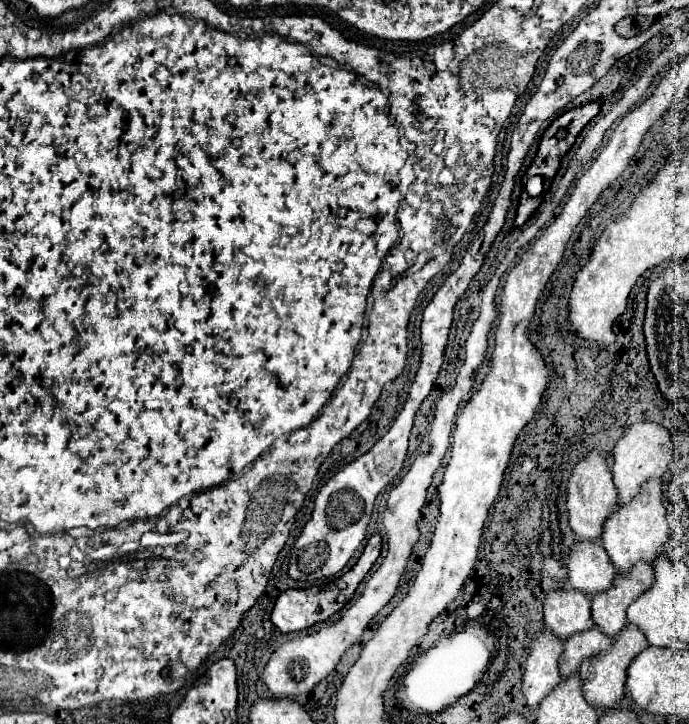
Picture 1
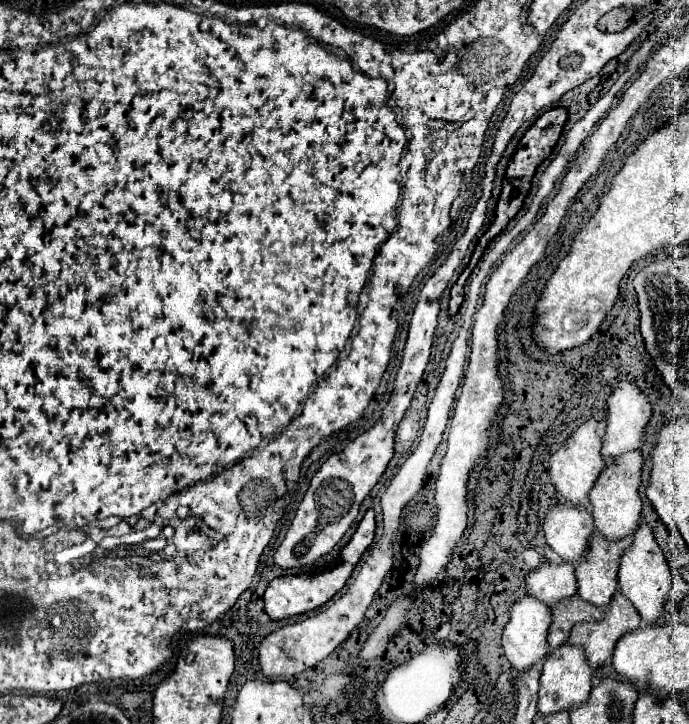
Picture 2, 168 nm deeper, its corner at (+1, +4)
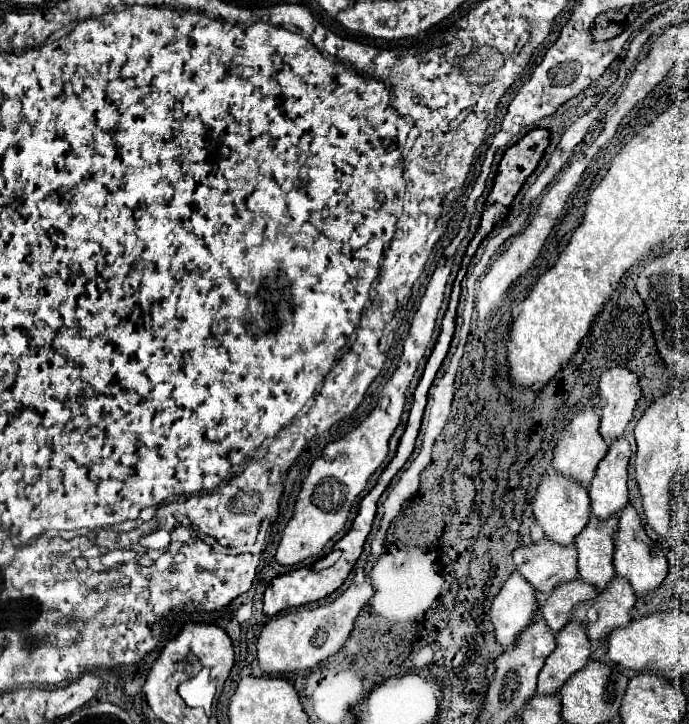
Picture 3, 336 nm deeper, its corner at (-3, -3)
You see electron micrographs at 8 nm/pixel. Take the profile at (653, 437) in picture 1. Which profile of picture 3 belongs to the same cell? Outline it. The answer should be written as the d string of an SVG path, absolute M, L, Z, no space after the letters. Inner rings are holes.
M612 367L600 377L600 397L604 403L600 419L600 435L604 441L624 437L628 423L634 417L642 389L638 377L626 367Z

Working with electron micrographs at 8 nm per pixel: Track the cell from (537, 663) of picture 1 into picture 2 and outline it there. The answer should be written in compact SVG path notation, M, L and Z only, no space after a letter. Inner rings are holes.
M522 596L510 604L510 620L502 630L502 648L510 664L522 672L546 656L546 636L550 626L550 610L534 596Z

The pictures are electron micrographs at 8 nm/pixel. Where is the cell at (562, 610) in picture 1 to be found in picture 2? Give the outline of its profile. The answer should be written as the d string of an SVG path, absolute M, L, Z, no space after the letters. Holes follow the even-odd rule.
M544 560L538 568L530 570L524 580L528 594L536 596L546 606L554 606L556 602L576 594L574 566L568 562L552 564Z

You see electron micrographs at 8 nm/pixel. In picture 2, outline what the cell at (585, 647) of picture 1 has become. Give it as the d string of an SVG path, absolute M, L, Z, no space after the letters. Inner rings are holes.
M578 594L572 596L572 600L564 600L564 604L554 604L550 612L552 612L552 628L548 630L548 646L552 650L568 642L570 630L576 622L584 622L584 620L594 622L594 620L602 620L604 616L602 608L596 608L586 600L580 600Z

